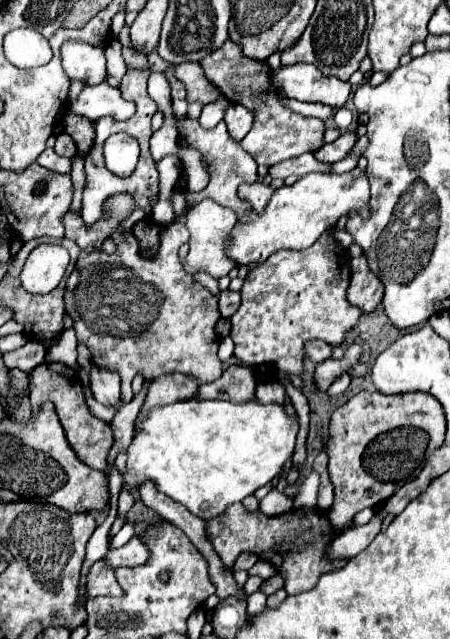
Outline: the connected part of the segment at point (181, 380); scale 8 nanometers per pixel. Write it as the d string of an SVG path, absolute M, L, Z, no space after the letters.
M170 373L170 375L162 375L156 381L150 383L148 393L146 393L146 401L138 413L136 419L136 429L138 423L142 423L142 419L146 417L146 411L150 411L150 407L162 407L168 403L176 403L182 399L192 399L198 391L198 383L182 373Z

